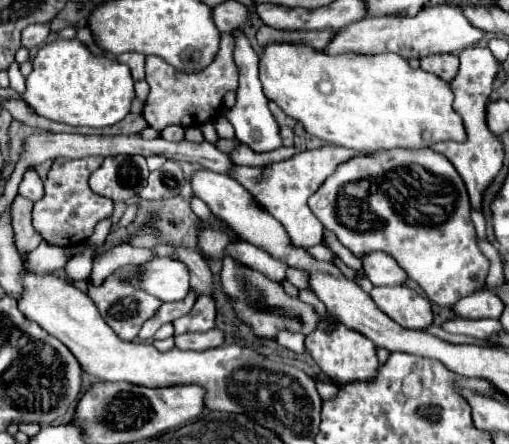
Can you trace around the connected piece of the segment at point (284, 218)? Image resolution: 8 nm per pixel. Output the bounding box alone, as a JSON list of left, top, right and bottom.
[230,145,357,247]

